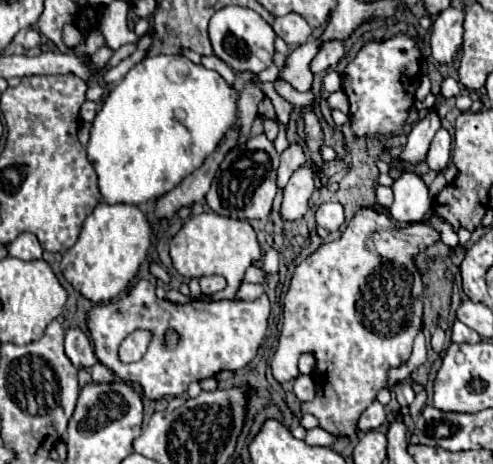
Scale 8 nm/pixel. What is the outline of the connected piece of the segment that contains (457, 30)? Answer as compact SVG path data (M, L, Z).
M448 8L440 12L432 22L430 48L436 62L452 62L462 44L462 8Z

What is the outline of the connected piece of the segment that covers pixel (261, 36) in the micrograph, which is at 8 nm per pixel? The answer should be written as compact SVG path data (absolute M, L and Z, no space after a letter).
M228 6L218 10L208 26L210 40L214 54L226 62L234 72L252 72L260 74L272 64L274 58L274 30L270 24L266 24L254 10L240 8L240 6Z

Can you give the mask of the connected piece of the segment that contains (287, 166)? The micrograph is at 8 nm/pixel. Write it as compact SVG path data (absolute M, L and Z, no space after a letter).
M292 142L282 154L280 154L280 166L278 166L278 186L284 188L290 180L292 172L300 168L306 162L306 154L298 142Z

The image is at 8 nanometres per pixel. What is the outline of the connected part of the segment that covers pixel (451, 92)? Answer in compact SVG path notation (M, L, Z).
M446 78L442 84L440 84L440 94L442 98L452 98L452 96L458 96L460 94L460 86L454 78Z

